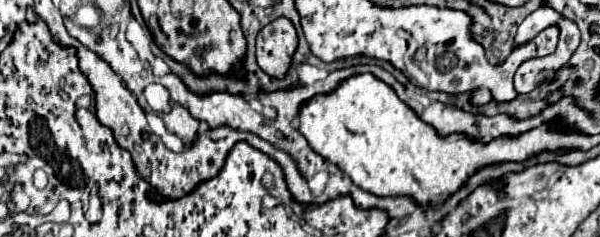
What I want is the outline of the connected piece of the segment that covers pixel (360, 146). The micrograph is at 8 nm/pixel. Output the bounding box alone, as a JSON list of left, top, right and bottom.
[299,72,559,208]

